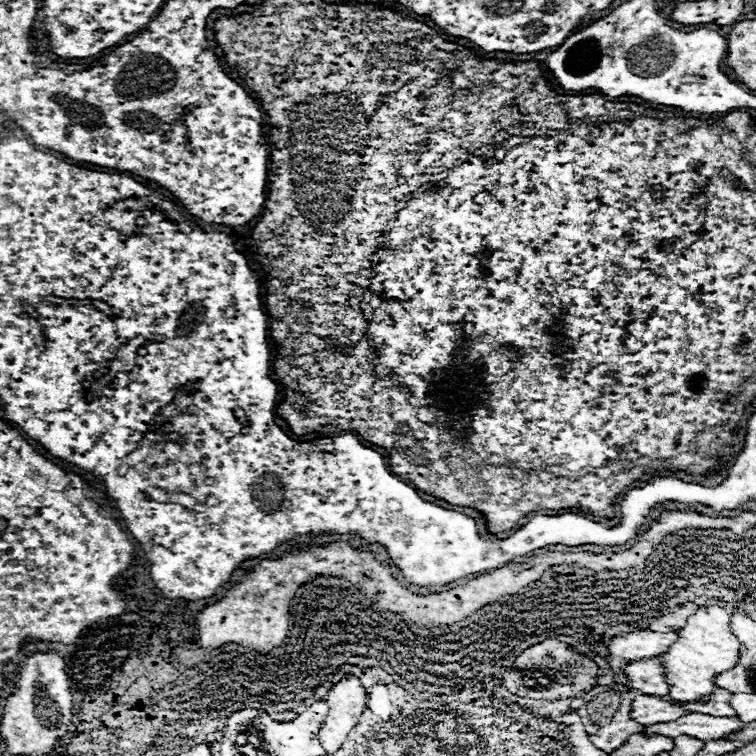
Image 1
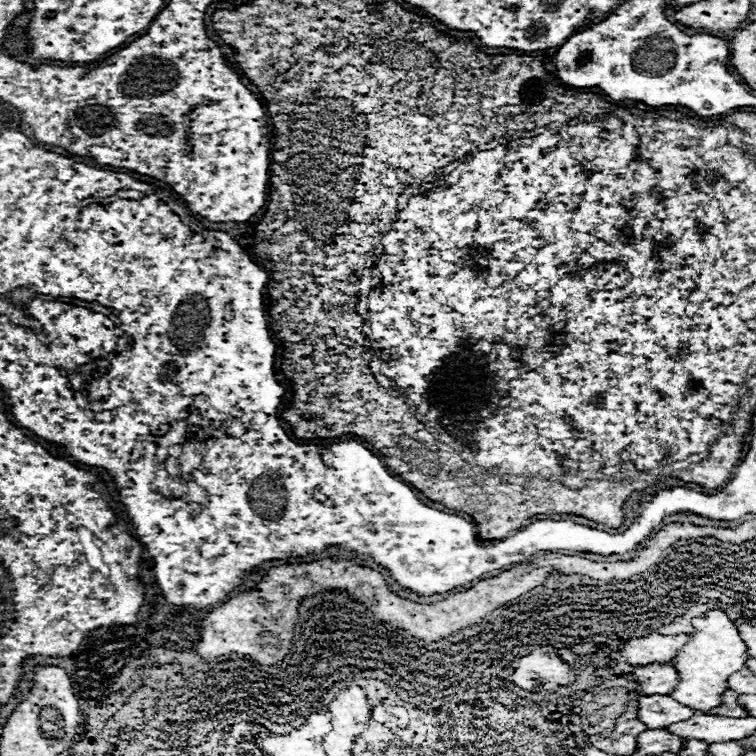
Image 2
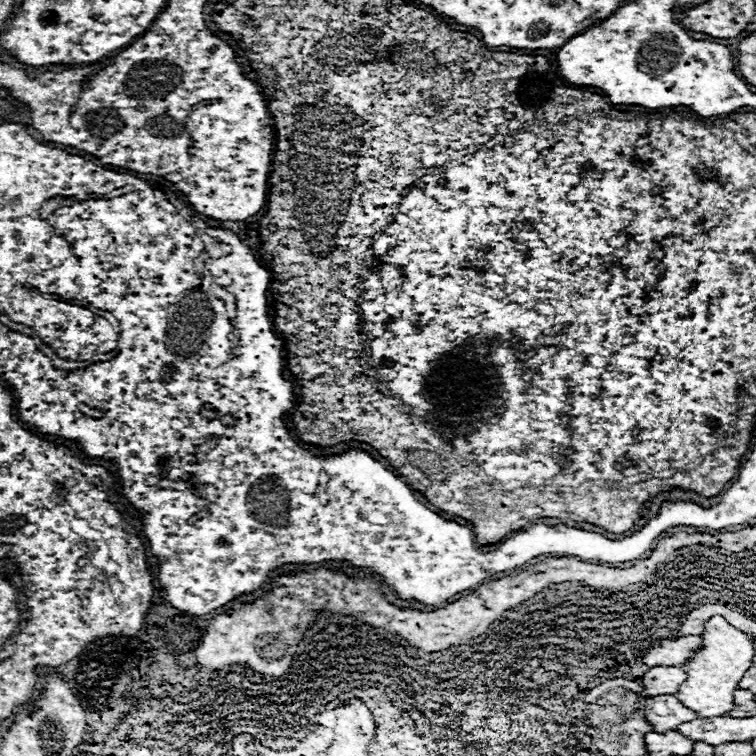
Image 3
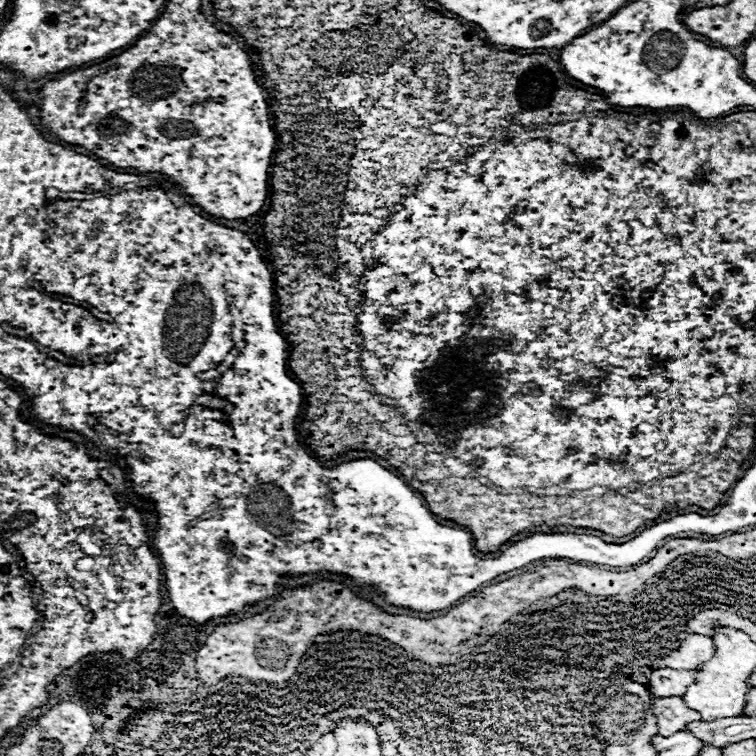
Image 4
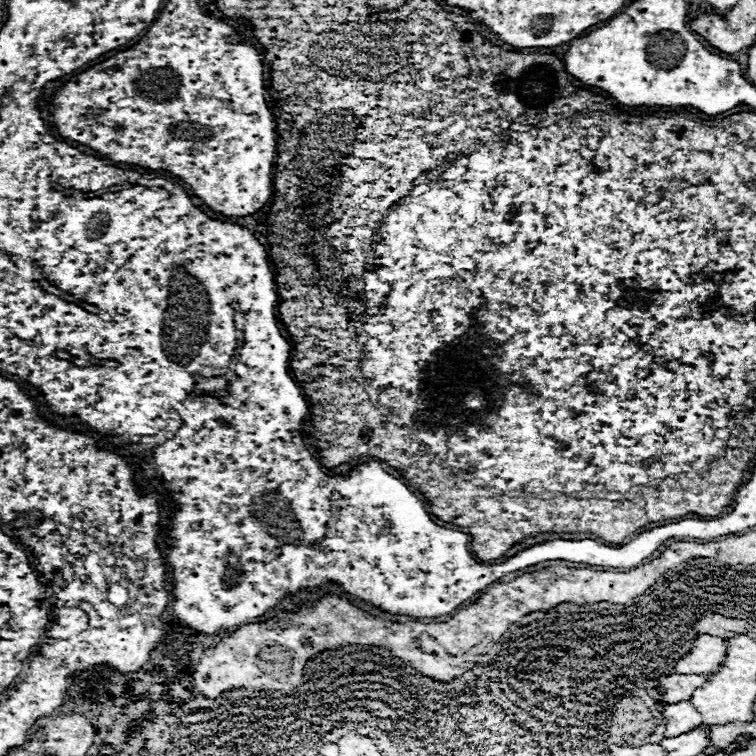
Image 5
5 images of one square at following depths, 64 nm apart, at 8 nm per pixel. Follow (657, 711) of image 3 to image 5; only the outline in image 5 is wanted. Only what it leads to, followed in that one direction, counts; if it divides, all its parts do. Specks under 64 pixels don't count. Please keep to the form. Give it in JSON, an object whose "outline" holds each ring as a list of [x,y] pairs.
{"outline":[[[678,702],[678,704],[664,704],[662,708],[664,718],[668,720],[666,736],[680,736],[684,732],[690,732],[698,726],[702,726],[702,716],[694,708],[692,702]]]}

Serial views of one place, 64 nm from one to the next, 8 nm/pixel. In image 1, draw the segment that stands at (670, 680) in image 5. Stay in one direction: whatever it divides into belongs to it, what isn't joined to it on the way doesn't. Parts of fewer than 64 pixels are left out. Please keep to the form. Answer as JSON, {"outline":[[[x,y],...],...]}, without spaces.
{"outline":[[[640,660],[630,662],[624,668],[624,674],[630,680],[630,686],[640,692],[652,692],[654,696],[666,696],[670,690],[670,684],[666,682],[662,666],[656,660]]]}

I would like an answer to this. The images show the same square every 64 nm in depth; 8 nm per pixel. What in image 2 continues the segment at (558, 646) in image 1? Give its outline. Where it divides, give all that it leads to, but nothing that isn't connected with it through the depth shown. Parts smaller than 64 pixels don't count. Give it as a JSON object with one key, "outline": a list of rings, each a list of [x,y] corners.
{"outline":[[[542,646],[536,652],[520,658],[514,680],[524,690],[540,688],[542,692],[550,692],[560,684],[570,684],[574,680],[574,672],[570,672],[568,664],[550,652],[548,646]]]}

